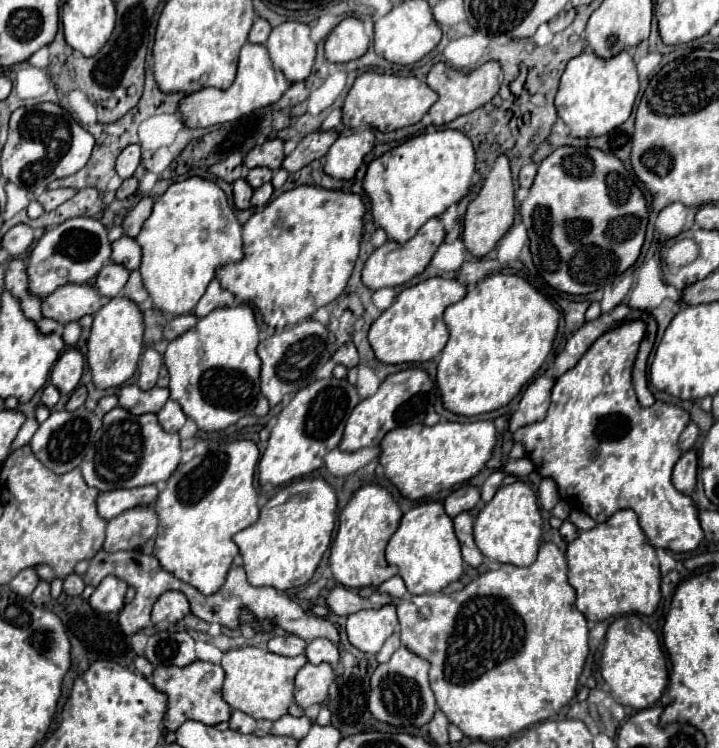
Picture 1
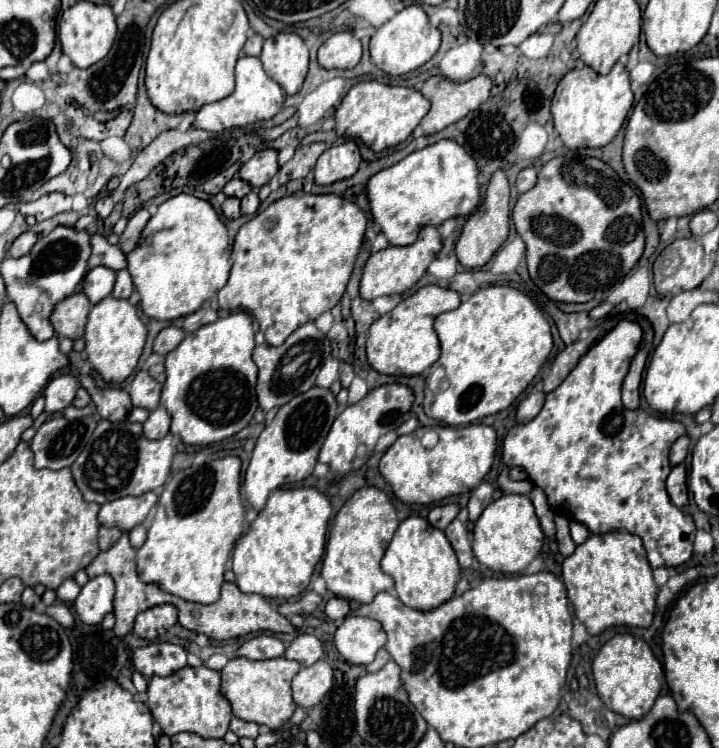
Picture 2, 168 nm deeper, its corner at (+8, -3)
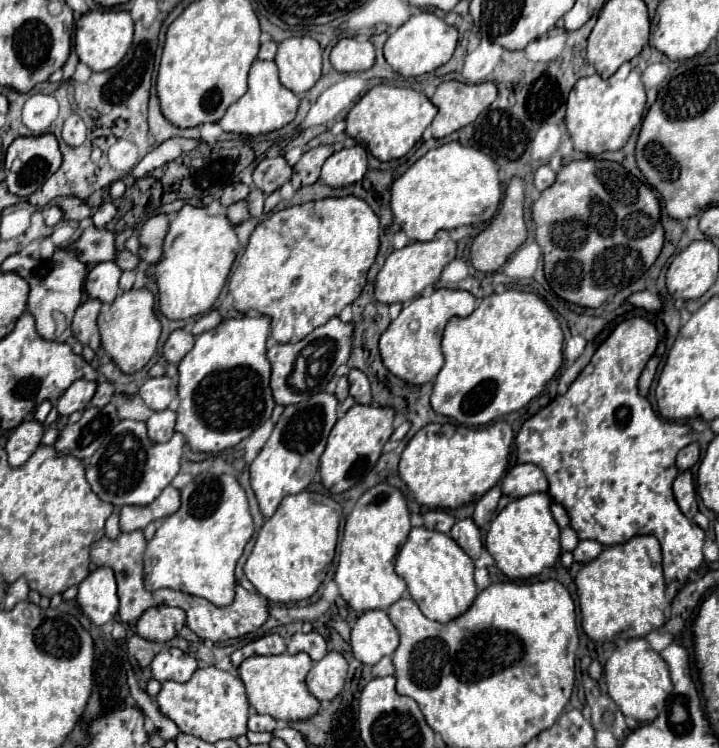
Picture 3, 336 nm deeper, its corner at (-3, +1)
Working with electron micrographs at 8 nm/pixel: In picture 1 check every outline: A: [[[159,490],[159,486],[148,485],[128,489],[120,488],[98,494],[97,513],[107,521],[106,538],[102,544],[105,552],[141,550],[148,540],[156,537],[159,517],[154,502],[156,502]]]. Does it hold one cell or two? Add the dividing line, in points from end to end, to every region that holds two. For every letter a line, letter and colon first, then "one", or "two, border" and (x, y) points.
A: two, border (153, 505), (134, 505), (107, 521)

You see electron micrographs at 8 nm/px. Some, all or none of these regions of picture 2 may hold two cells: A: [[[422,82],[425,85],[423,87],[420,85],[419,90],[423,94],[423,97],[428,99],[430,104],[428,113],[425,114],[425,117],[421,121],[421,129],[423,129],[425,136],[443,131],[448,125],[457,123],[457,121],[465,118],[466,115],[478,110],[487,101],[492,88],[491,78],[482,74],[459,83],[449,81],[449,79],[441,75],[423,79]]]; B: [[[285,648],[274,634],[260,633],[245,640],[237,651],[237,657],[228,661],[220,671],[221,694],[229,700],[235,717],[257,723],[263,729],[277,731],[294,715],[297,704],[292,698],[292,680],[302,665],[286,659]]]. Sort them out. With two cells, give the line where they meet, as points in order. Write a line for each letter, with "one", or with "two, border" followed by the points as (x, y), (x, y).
A: one
B: two, border (283, 656), (265, 659), (252, 659), (245, 656), (237, 657)

